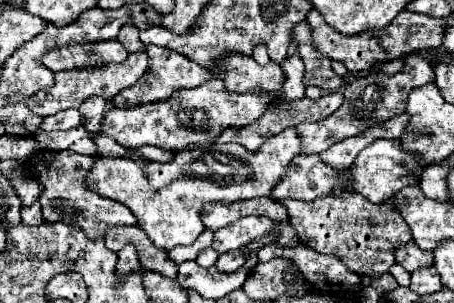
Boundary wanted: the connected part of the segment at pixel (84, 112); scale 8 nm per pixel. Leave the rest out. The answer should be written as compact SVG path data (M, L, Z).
M92 96L86 100L79 108L82 117L82 125L90 135L100 131L102 117L106 111L106 101L100 96Z

